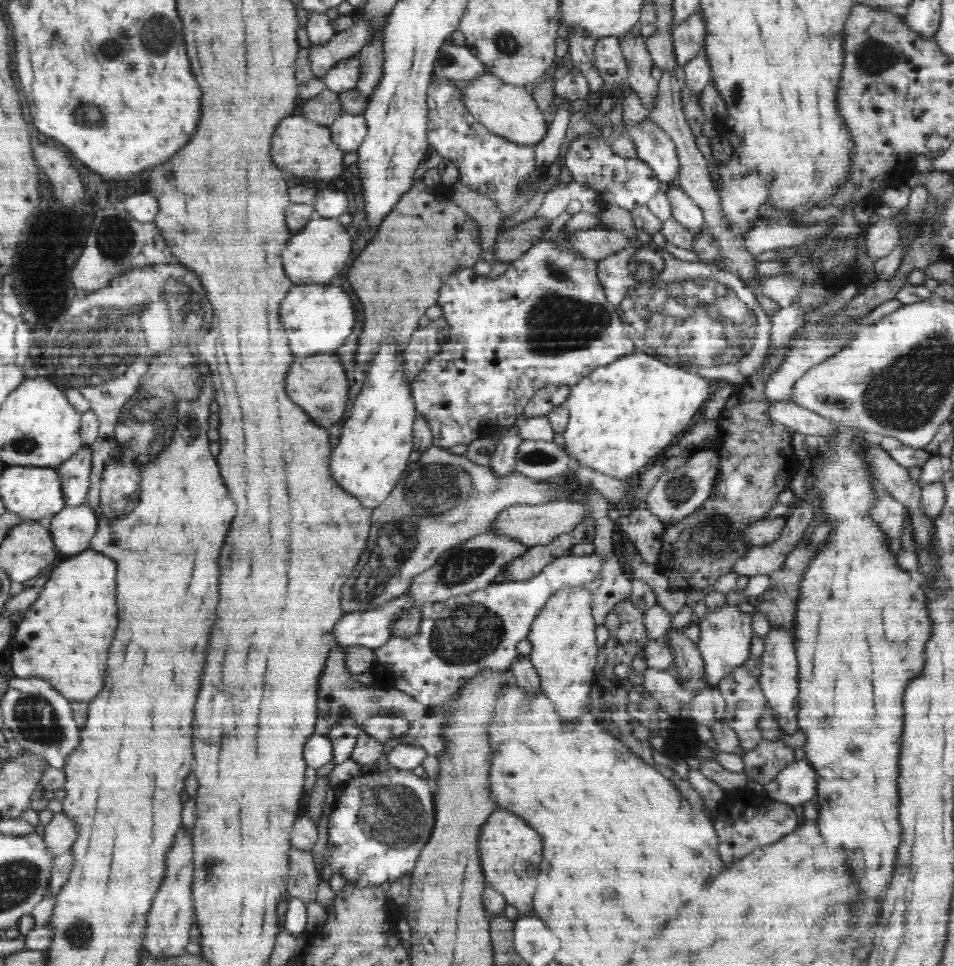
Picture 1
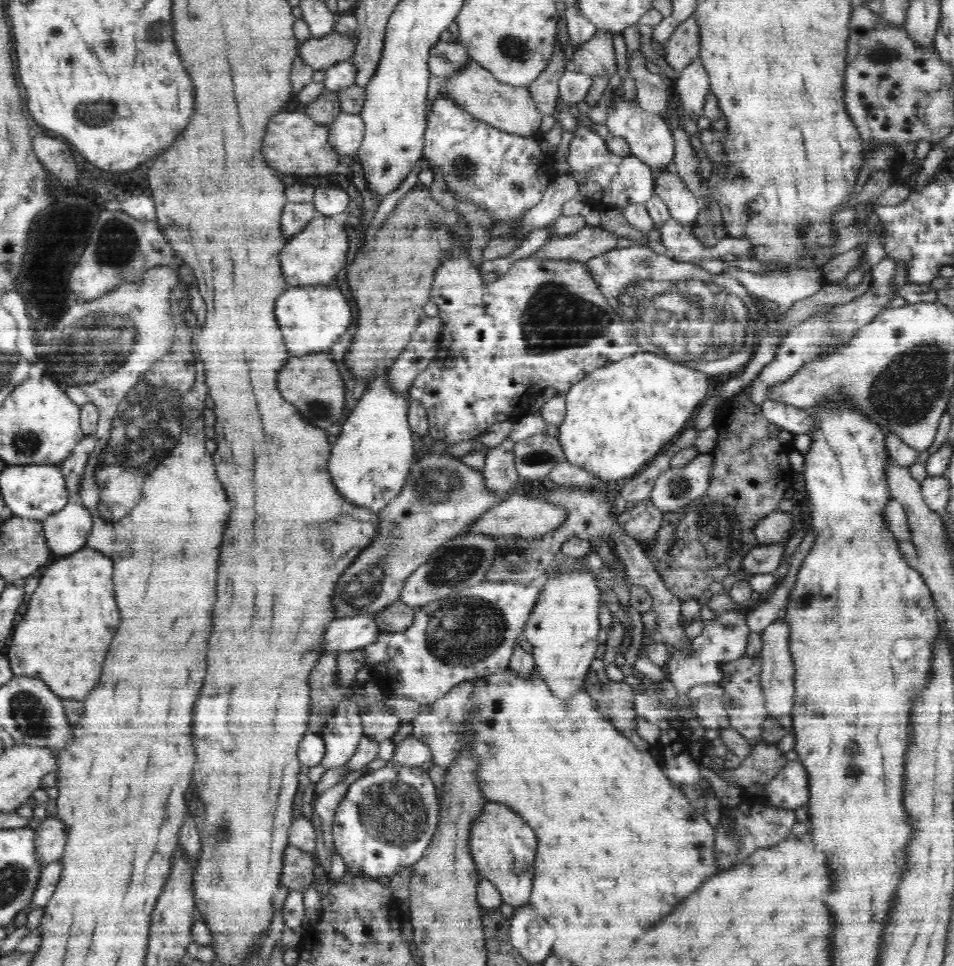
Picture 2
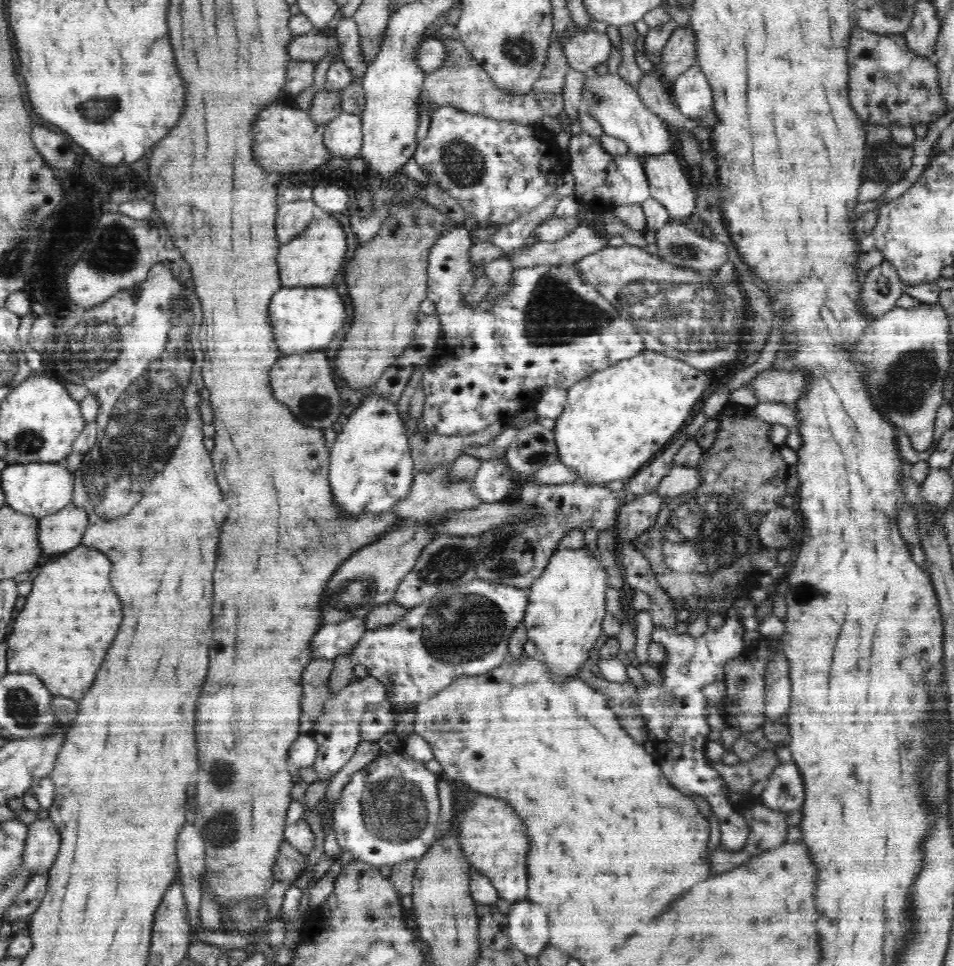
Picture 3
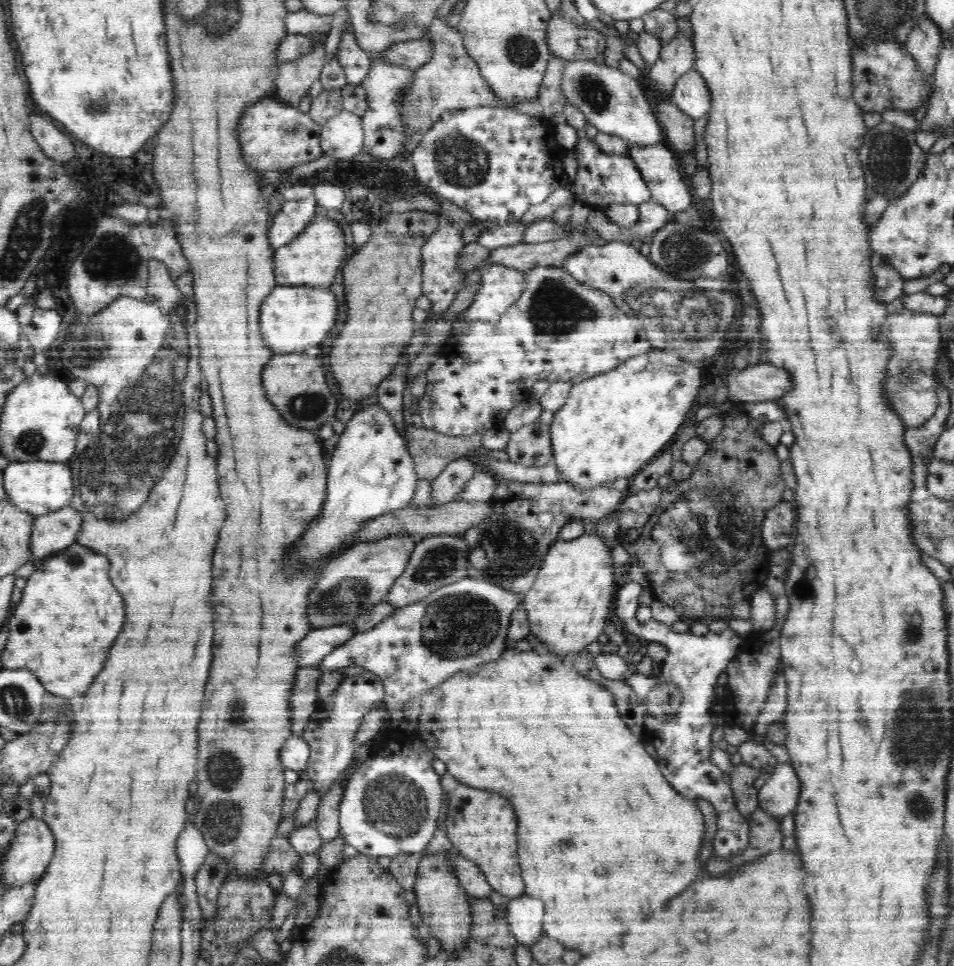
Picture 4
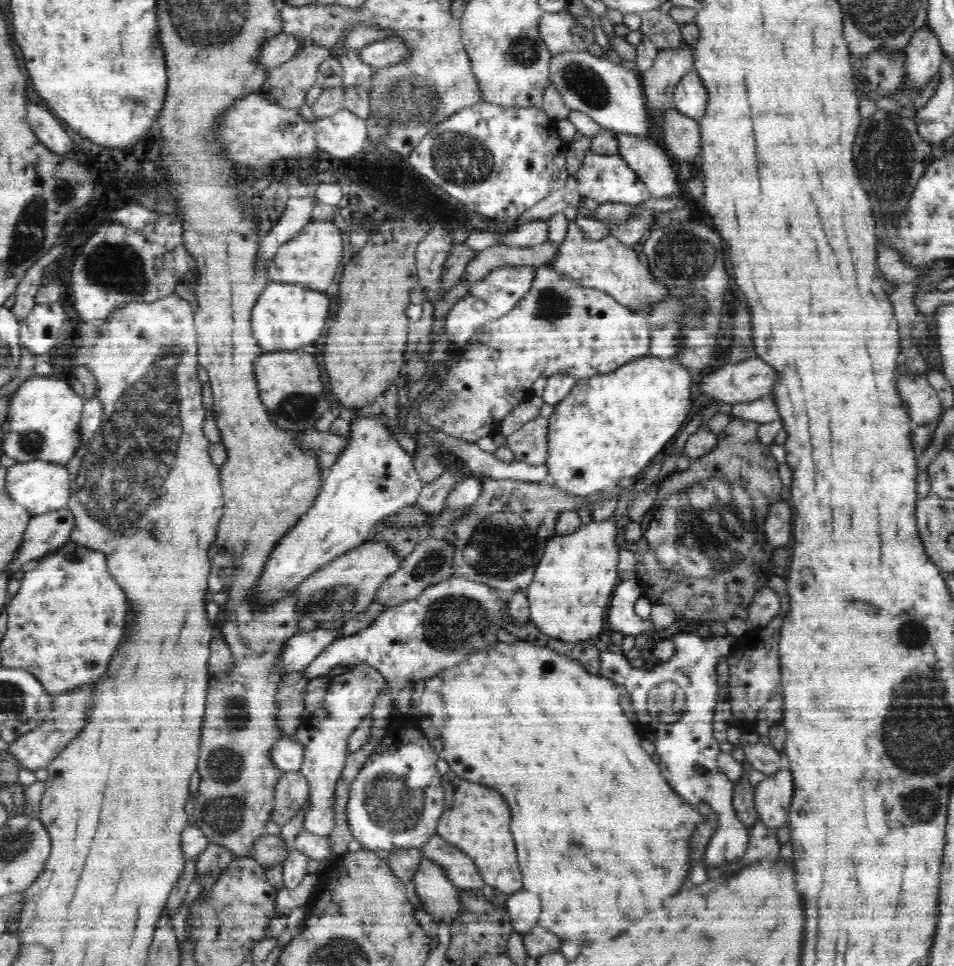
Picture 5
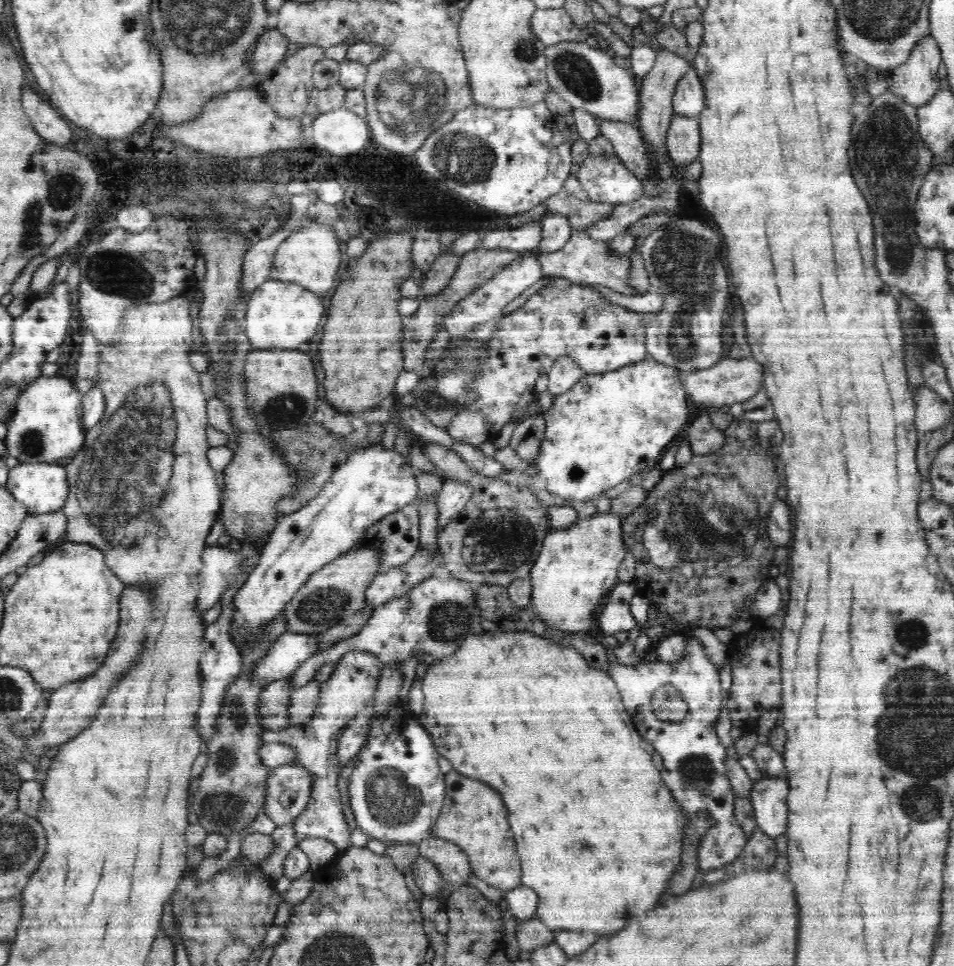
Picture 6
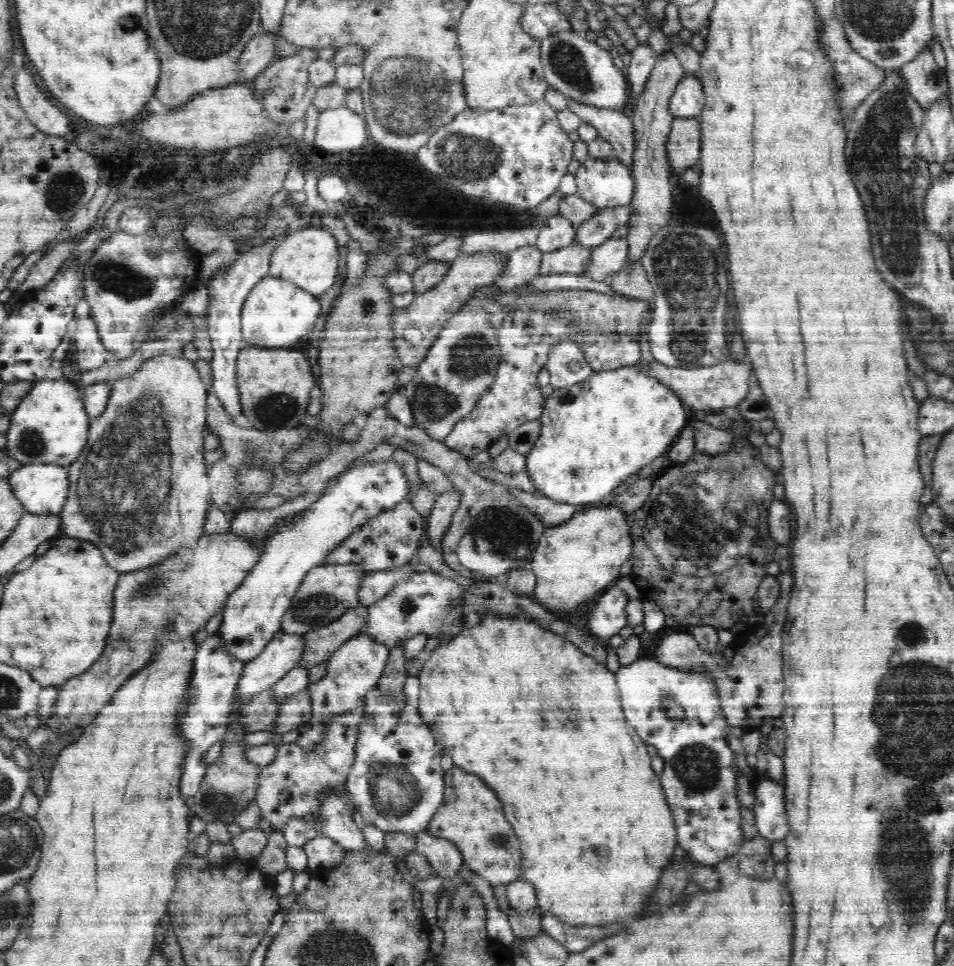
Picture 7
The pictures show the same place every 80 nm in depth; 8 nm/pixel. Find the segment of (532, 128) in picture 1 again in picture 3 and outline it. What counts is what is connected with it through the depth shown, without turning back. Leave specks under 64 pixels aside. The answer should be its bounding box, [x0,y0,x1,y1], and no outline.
[419,35,545,126]

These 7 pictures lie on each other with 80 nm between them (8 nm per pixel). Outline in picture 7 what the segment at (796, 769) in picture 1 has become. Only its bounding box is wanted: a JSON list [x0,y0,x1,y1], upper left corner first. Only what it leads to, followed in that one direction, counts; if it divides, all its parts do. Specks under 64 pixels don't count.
[754,778,789,840]

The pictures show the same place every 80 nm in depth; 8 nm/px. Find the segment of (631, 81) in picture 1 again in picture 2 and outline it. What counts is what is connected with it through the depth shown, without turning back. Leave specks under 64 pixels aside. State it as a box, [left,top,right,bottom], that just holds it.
[628,52,670,115]

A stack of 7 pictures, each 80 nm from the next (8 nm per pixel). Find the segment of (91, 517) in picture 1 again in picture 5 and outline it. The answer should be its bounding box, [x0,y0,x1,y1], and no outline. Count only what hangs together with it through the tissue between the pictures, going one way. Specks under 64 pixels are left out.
[3,506,75,574]

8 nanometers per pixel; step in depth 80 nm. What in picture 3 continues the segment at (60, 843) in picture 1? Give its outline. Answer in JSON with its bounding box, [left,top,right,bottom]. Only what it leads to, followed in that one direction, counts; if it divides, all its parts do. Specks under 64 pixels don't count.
[21,818,61,875]

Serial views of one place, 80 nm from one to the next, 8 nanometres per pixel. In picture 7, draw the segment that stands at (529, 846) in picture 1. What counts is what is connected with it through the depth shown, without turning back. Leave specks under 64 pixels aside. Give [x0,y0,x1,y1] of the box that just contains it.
[427,765,522,886]

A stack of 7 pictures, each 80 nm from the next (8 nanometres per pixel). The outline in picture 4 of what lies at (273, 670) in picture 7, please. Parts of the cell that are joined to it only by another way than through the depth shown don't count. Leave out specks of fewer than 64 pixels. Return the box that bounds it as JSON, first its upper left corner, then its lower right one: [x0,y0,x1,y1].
[296,623,357,668]

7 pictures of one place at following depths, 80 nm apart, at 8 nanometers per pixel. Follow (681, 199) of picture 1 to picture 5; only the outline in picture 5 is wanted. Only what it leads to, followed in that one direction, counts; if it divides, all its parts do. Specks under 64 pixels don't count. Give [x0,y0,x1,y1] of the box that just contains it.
[613,133,678,198]

